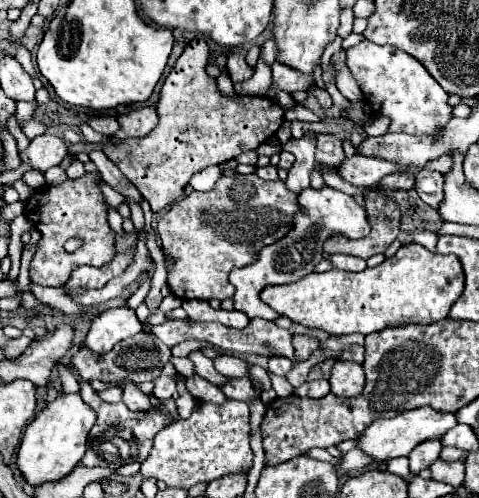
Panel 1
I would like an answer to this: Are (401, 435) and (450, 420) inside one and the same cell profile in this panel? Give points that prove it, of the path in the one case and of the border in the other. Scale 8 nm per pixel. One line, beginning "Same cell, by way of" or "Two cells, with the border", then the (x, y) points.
Same cell, by way of (425, 424)

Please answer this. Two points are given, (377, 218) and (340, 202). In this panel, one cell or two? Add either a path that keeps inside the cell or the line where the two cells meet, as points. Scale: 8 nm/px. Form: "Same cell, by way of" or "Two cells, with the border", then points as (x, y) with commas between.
Two cells, with the border (323, 252), (323, 244), (332, 235), (342, 234), (350, 239), (361, 239), (370, 234), (371, 229), (368, 225), (365, 207)

